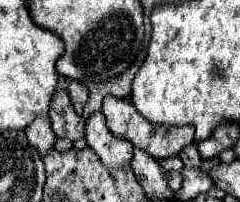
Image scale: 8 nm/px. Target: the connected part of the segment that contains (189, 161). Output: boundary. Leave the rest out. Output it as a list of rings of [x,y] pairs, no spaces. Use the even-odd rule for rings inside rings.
[[[197,143],[187,145],[187,147],[179,153],[179,157],[183,159],[185,167],[201,167],[201,163],[203,163],[203,159],[199,157],[199,151],[197,151]]]

